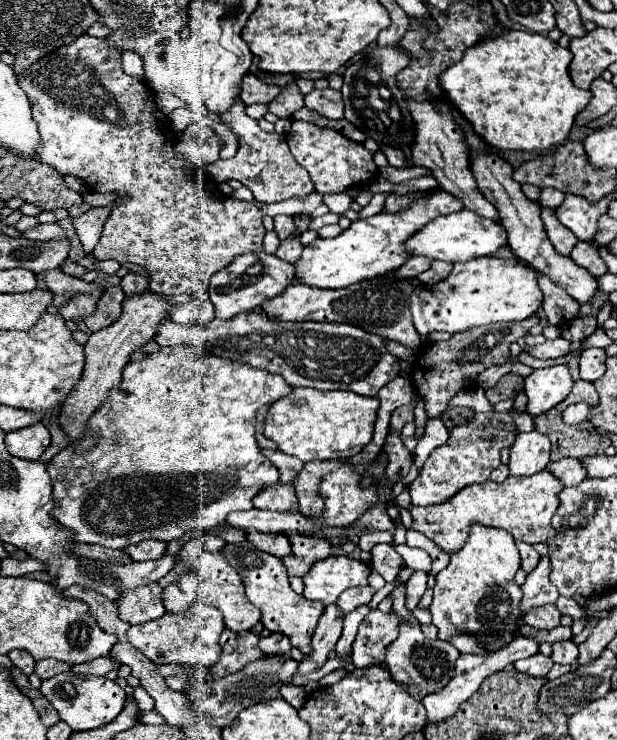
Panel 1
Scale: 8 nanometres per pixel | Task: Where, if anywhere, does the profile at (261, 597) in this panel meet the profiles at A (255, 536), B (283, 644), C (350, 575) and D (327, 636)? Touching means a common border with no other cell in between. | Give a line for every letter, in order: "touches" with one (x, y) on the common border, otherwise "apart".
A: touches (263, 551)
B: touches (284, 635)
C: touches (313, 599)
D: touches (313, 633)

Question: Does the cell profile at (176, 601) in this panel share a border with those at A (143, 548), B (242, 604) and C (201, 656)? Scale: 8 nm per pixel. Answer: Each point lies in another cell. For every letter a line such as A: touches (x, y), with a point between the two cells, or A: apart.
A: apart
B: touches (197, 584)
C: touches (184, 611)

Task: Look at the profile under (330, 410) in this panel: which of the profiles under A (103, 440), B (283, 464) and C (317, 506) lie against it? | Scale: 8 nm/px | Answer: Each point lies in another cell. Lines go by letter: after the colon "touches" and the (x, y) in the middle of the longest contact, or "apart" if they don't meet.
A: touches (281, 397)
B: touches (291, 455)
C: touches (325, 460)

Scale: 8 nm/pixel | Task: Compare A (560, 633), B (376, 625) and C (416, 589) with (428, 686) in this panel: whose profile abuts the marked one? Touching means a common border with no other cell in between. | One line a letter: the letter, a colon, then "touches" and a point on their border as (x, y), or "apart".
A: apart
B: touches (396, 635)
C: touches (404, 600)

